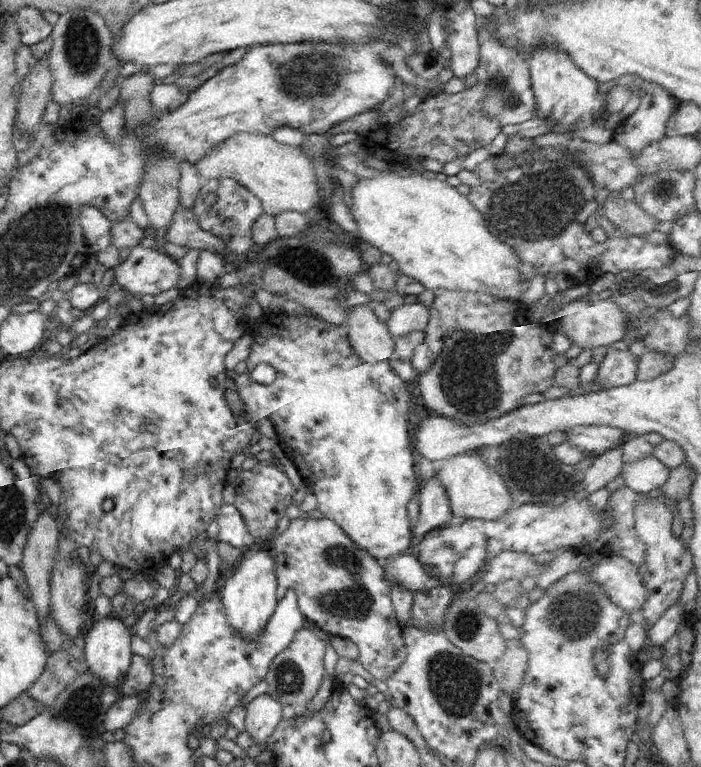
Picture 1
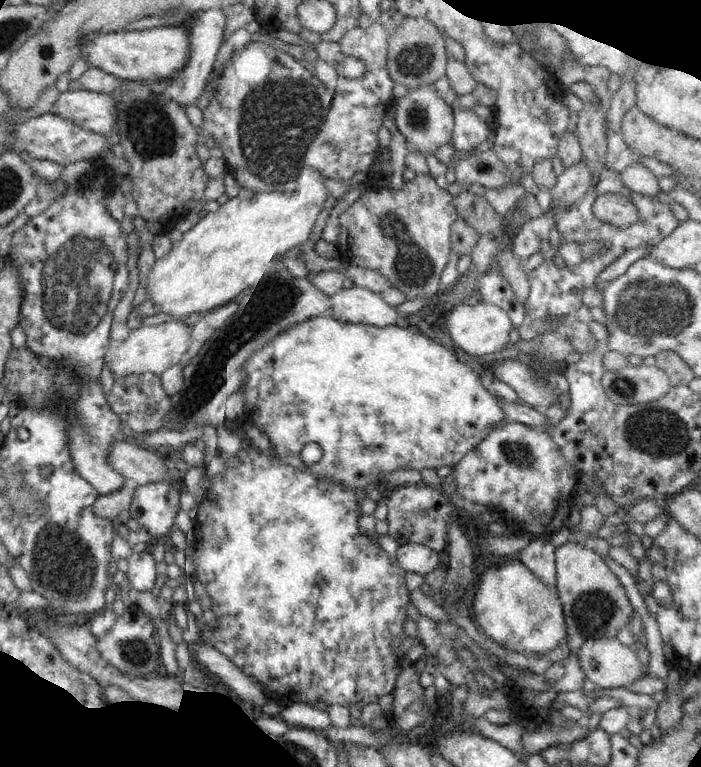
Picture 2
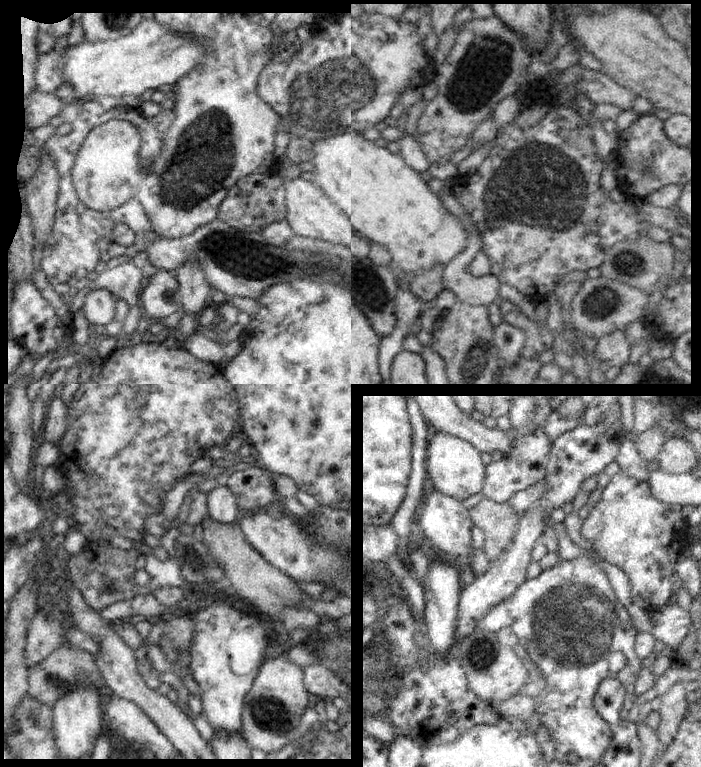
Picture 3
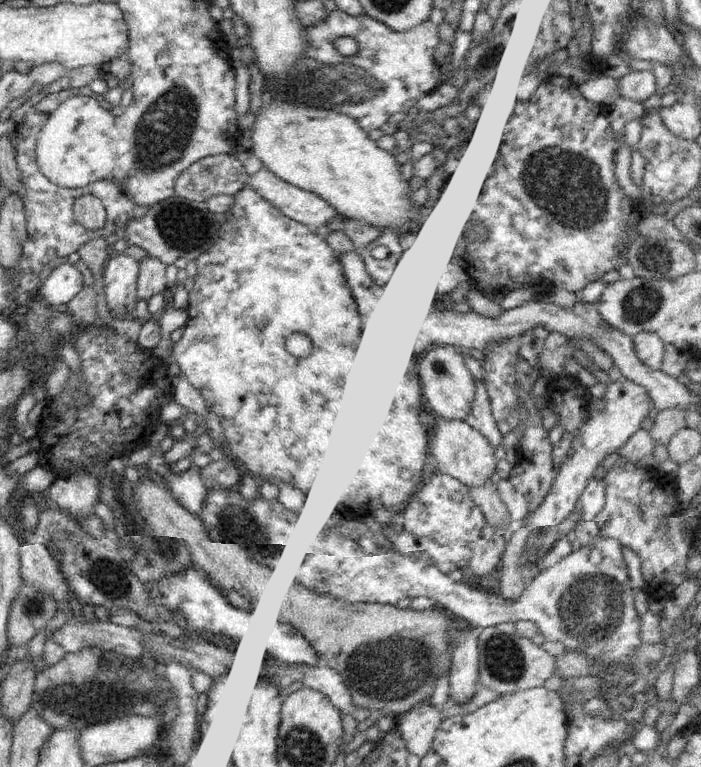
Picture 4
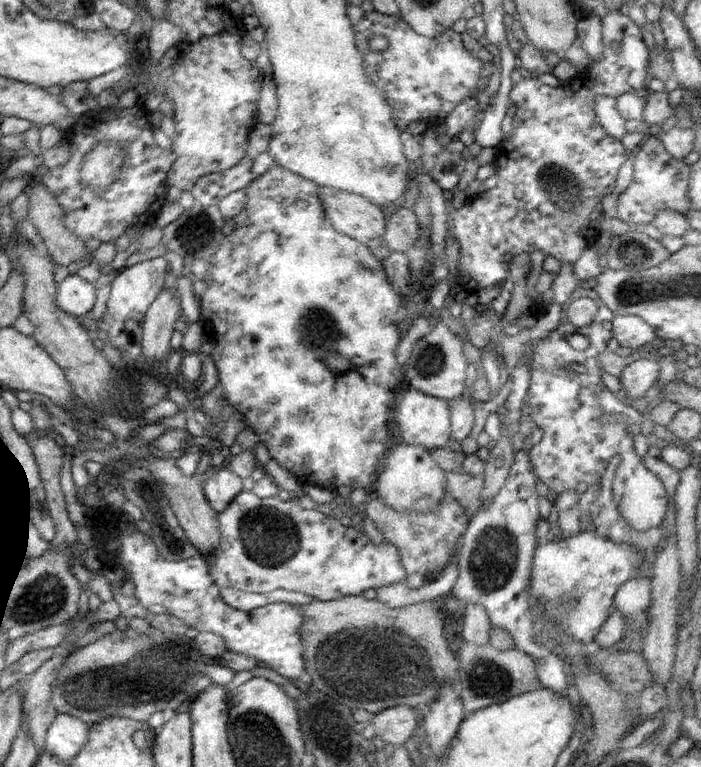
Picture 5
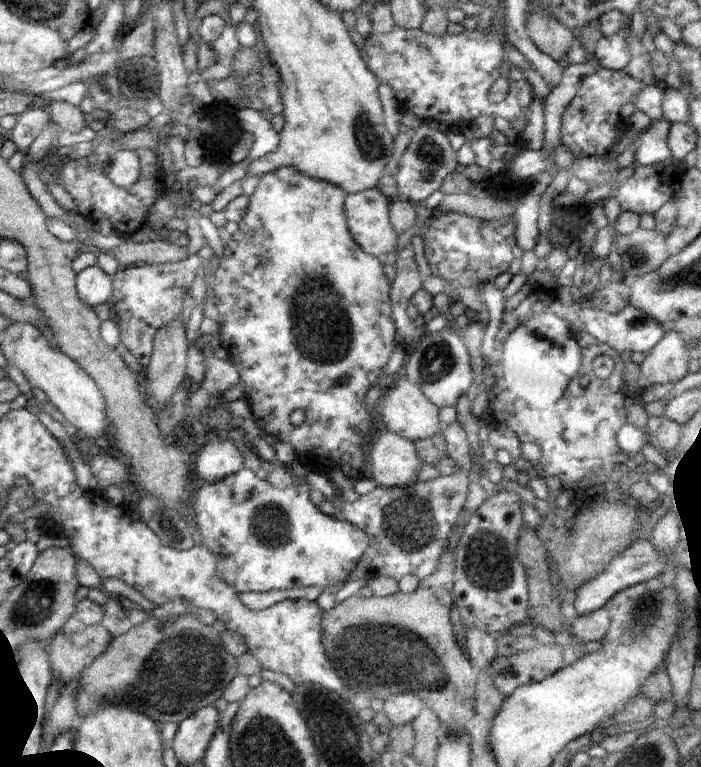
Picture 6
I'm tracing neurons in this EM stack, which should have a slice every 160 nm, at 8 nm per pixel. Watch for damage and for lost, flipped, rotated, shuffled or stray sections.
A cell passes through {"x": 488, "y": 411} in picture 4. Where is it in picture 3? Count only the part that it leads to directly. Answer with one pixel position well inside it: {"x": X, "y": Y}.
{"x": 436, "y": 374}

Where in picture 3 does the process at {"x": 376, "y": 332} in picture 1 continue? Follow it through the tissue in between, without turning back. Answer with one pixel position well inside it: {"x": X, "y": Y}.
{"x": 408, "y": 378}

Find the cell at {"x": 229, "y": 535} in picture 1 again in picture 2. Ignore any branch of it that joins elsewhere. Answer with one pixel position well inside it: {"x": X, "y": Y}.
{"x": 414, "y": 557}

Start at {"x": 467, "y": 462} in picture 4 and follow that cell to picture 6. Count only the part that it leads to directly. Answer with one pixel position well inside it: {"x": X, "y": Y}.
{"x": 405, "y": 411}

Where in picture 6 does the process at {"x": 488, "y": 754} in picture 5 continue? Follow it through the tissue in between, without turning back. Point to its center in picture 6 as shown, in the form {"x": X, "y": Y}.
{"x": 535, "y": 723}

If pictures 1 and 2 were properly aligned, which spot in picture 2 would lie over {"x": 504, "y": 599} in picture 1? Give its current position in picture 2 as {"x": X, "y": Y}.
{"x": 609, "y": 351}

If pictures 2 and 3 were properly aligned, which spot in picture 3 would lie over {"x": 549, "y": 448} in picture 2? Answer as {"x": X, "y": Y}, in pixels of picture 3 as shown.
{"x": 383, "y": 607}

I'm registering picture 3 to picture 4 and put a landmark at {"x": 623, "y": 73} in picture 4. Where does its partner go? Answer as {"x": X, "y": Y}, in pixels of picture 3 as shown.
{"x": 614, "y": 85}

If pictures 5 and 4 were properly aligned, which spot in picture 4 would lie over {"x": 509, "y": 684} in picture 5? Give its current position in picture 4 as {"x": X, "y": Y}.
{"x": 532, "y": 676}

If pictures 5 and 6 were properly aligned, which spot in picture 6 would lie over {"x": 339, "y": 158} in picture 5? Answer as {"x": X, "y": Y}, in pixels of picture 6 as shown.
{"x": 338, "y": 162}

